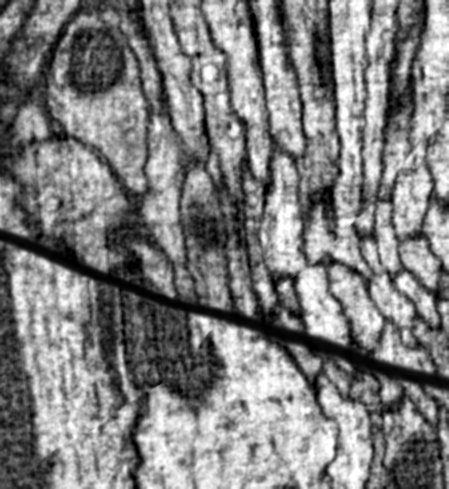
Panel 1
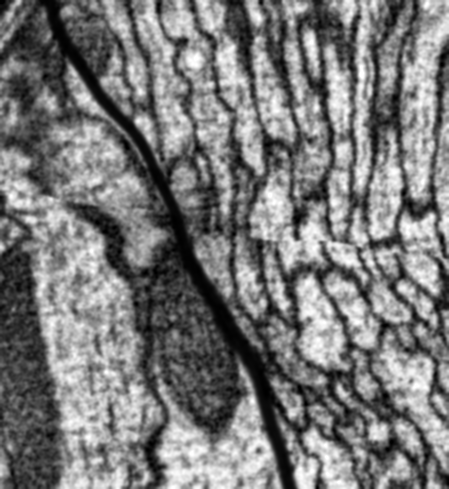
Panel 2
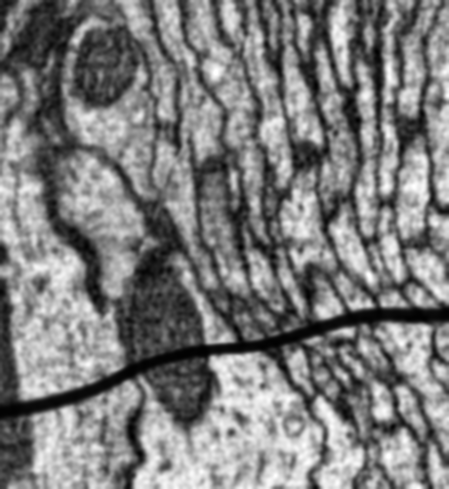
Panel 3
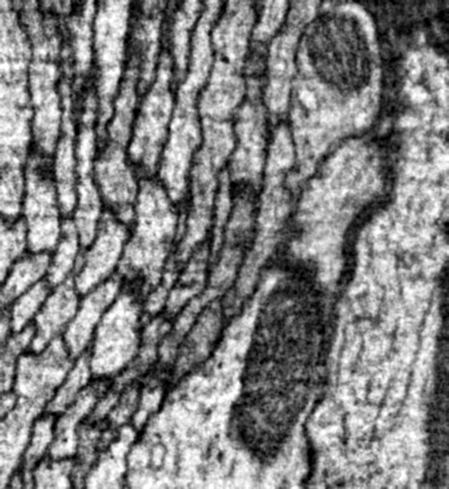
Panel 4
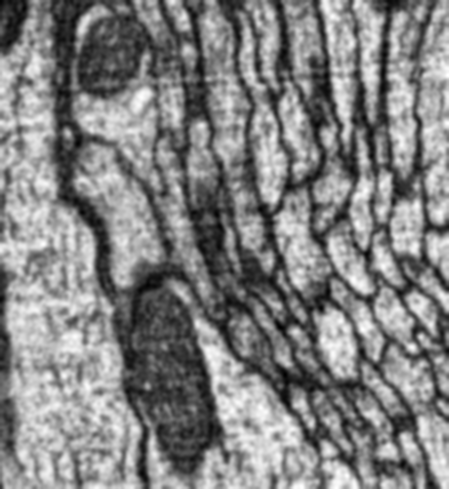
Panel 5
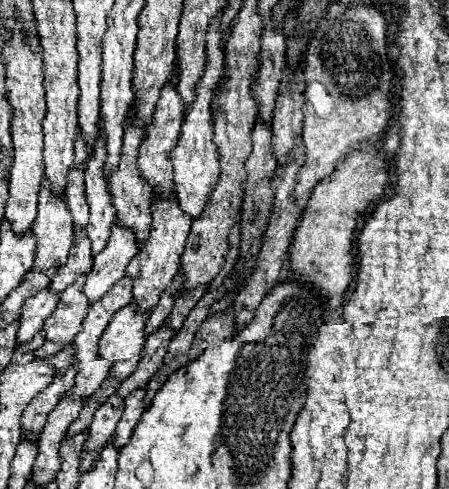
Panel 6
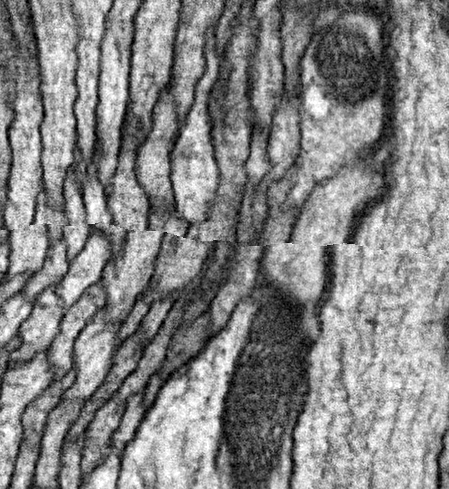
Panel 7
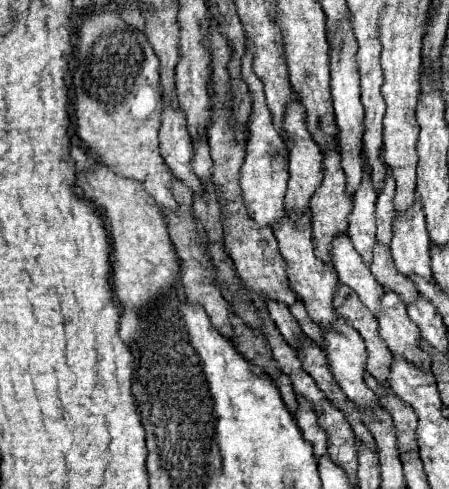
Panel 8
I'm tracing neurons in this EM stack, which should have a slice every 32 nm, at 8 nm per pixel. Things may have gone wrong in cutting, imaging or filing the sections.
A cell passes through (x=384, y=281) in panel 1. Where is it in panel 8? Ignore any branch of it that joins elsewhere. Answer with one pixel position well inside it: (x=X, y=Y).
(x=400, y=335)

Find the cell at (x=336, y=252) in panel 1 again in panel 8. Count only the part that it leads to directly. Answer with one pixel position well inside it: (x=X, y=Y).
(x=351, y=271)

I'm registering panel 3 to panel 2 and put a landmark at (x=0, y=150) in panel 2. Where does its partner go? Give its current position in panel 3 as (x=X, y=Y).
(x=1, y=174)

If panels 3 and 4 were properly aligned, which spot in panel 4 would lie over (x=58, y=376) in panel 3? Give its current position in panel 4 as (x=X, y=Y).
(x=389, y=348)

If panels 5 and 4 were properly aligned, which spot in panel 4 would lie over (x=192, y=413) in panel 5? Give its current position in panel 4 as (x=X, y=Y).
(x=256, y=413)

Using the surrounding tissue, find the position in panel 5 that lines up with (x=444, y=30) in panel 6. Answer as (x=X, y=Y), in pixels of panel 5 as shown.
(x=17, y=32)

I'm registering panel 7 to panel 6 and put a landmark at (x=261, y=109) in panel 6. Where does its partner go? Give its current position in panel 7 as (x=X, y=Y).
(x=258, y=112)

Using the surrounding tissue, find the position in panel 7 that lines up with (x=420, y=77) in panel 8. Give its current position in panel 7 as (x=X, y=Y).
(x=38, y=78)

